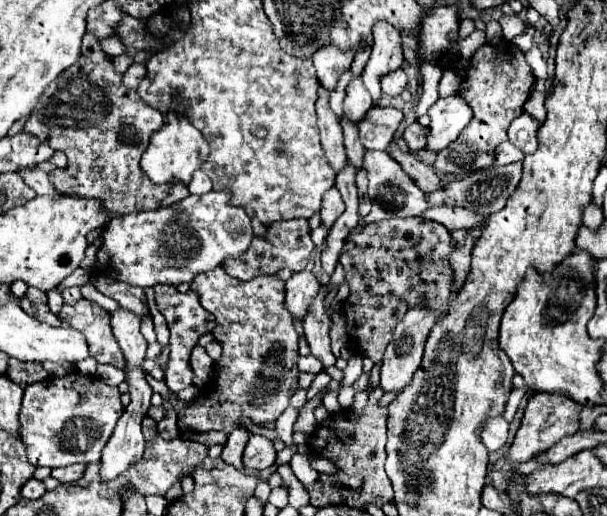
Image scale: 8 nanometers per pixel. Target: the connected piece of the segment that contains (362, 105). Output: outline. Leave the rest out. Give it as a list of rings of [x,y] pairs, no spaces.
[[[360,75],[354,77],[348,87],[346,87],[346,99],[344,99],[344,115],[352,121],[358,123],[360,119],[364,119],[364,115],[368,113],[368,109],[372,107],[372,97],[370,93],[364,89],[364,83],[360,81]]]

